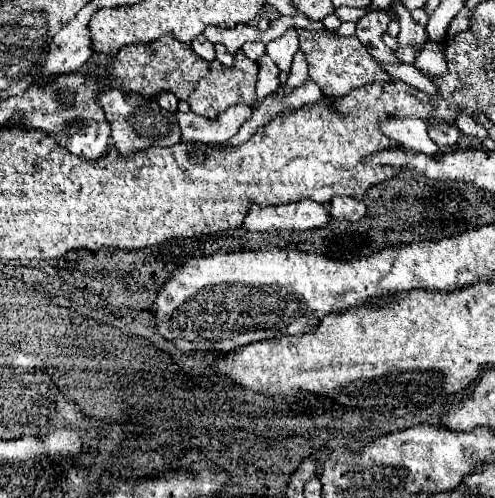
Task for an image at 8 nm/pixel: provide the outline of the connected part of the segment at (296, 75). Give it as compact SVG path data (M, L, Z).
M297 52L293 56L293 64L291 64L291 70L289 70L289 78L287 78L285 84L281 84L281 90L283 92L291 92L291 90L303 86L307 80L309 80L309 74L307 74L305 54L303 52Z

